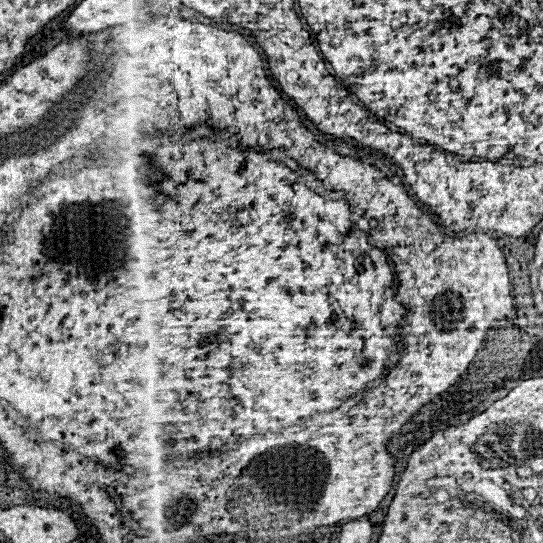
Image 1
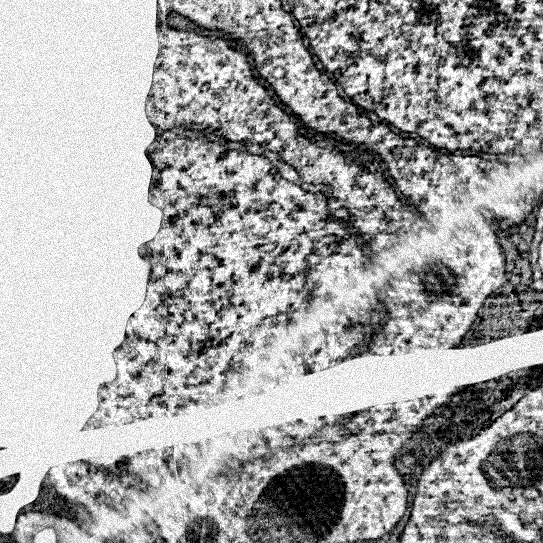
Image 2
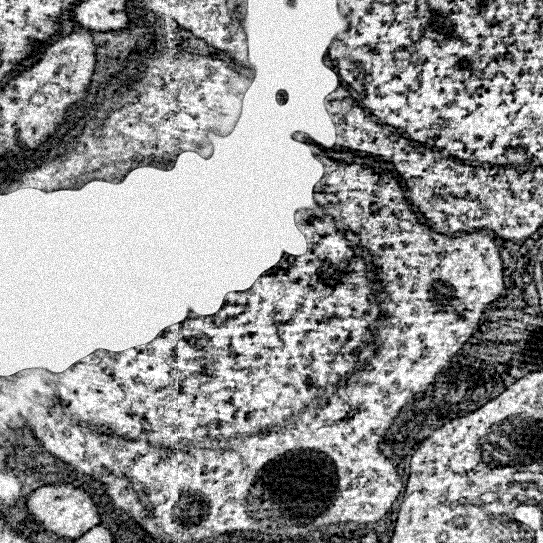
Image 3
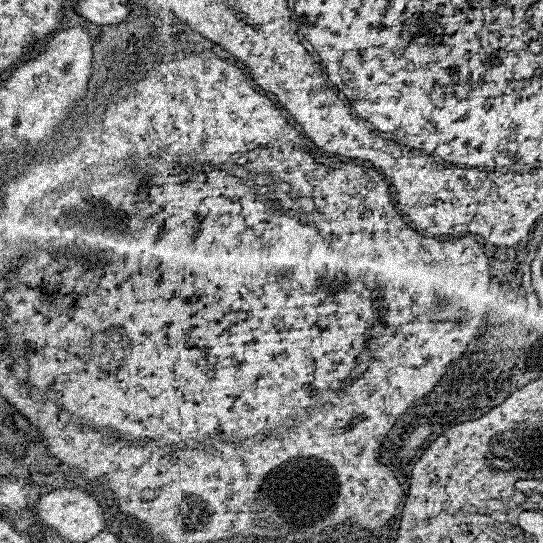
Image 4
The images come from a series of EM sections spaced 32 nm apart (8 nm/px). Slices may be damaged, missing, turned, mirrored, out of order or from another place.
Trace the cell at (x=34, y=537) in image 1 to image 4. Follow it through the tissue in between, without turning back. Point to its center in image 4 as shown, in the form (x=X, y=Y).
(x=77, y=518)

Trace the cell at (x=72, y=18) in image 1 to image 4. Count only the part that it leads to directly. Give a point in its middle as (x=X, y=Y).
(x=107, y=4)

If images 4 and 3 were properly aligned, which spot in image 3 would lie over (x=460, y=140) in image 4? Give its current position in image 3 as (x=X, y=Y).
(x=471, y=135)

